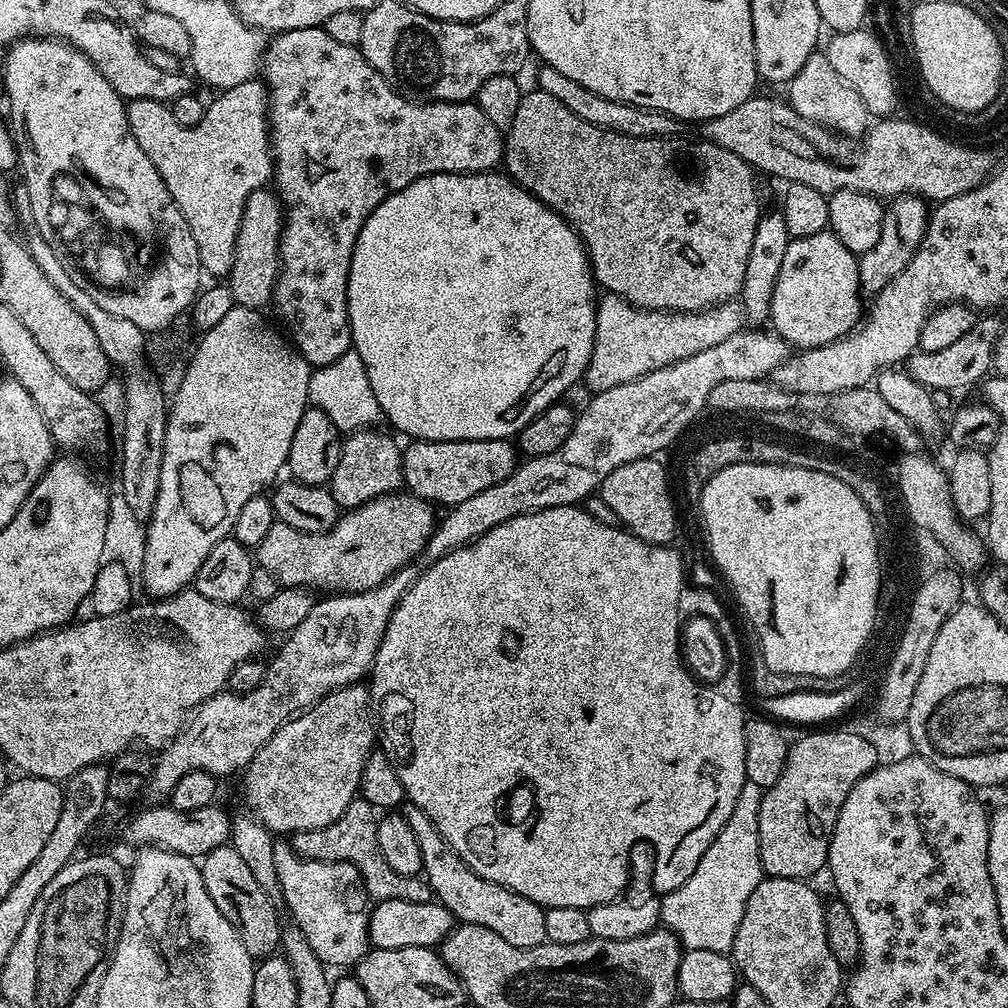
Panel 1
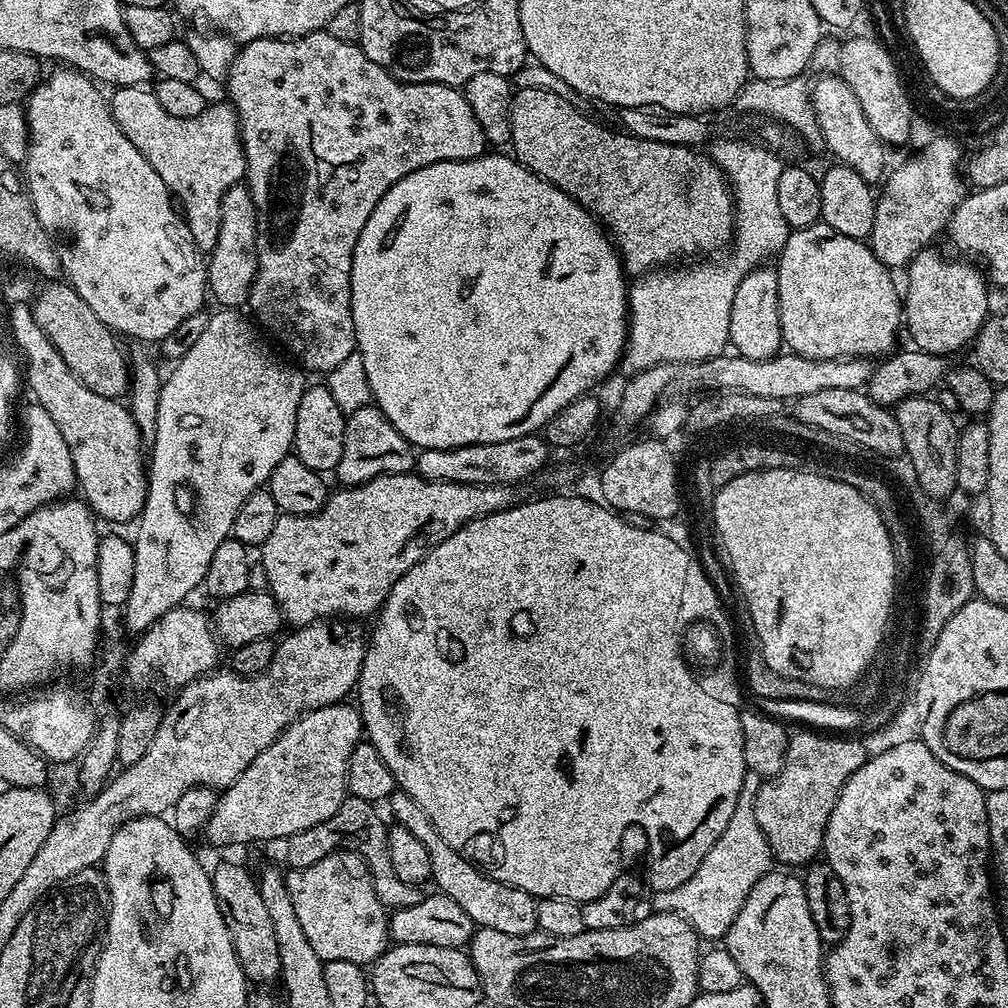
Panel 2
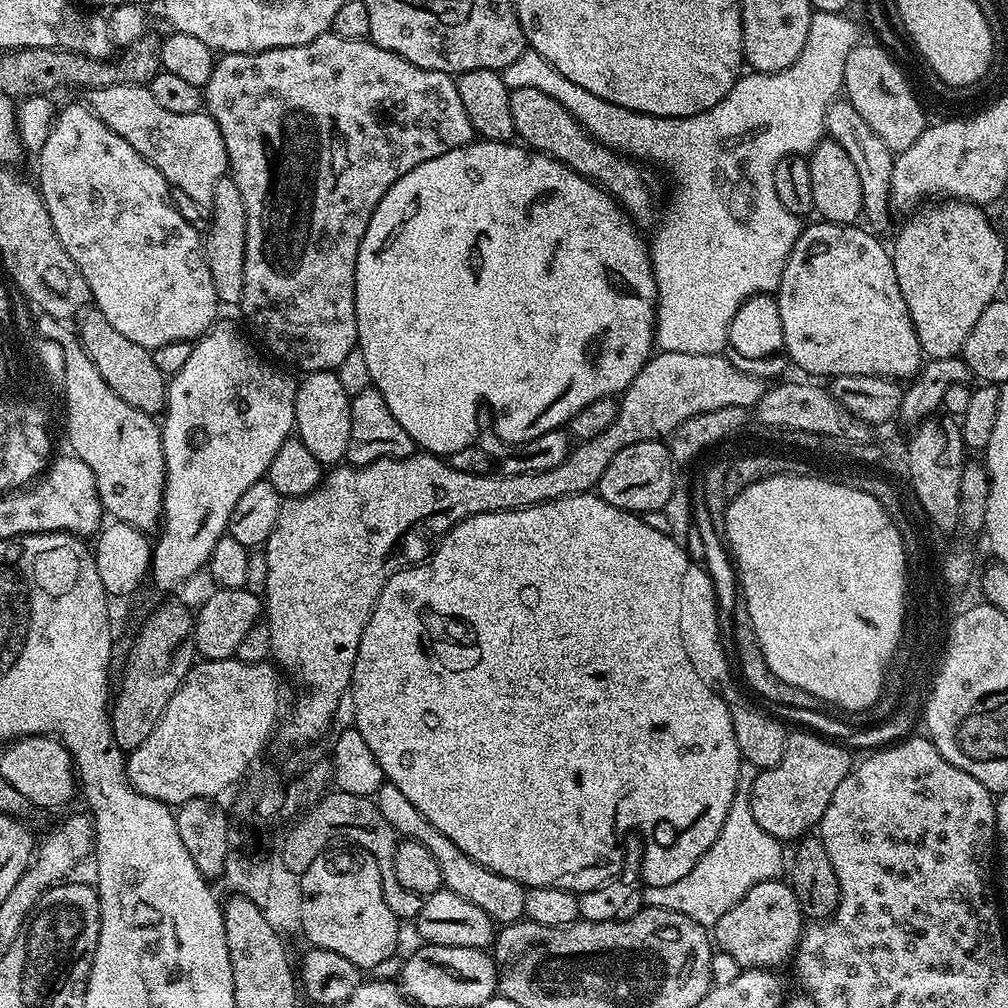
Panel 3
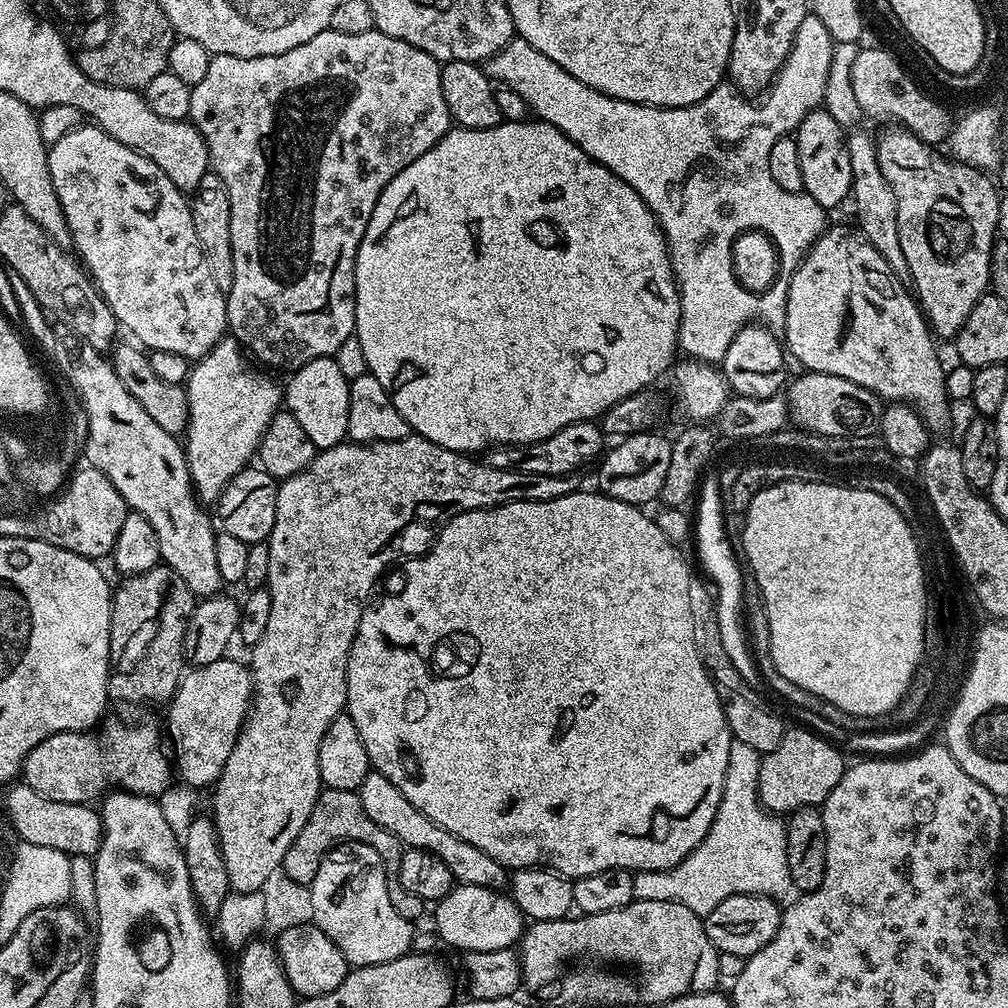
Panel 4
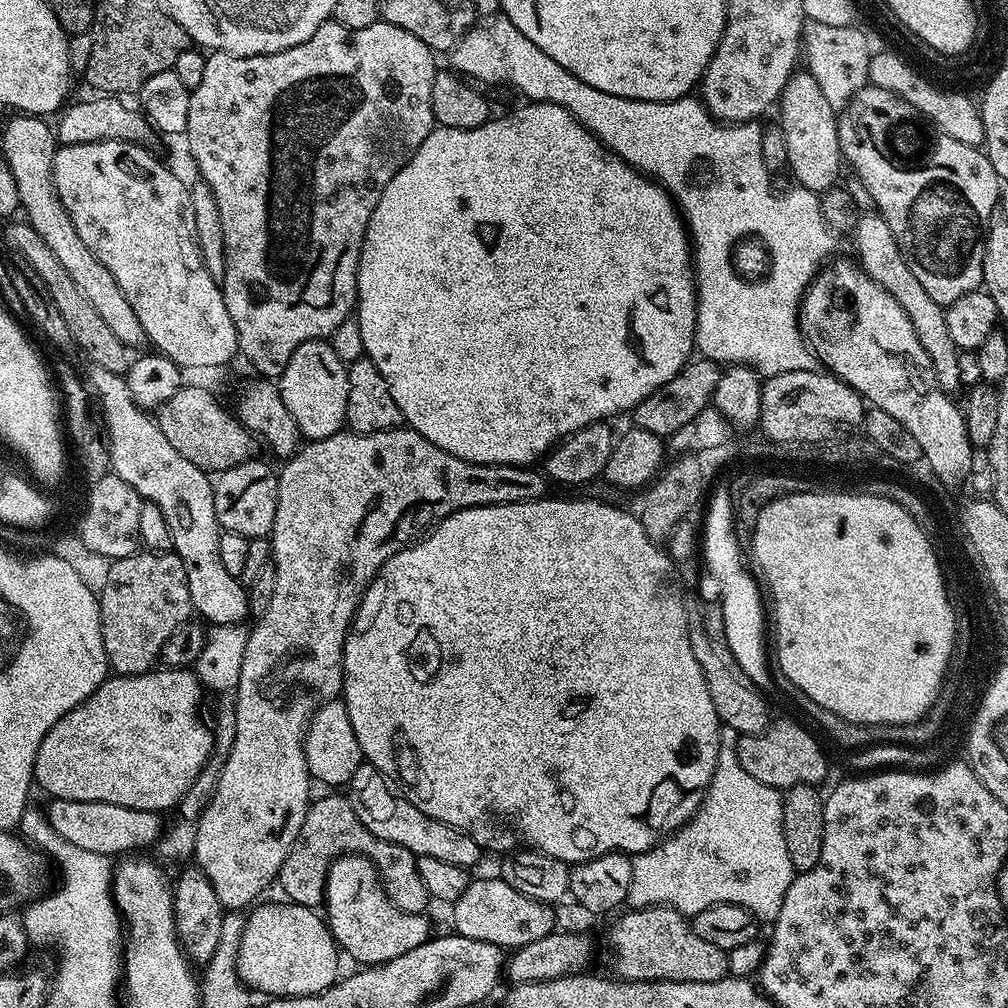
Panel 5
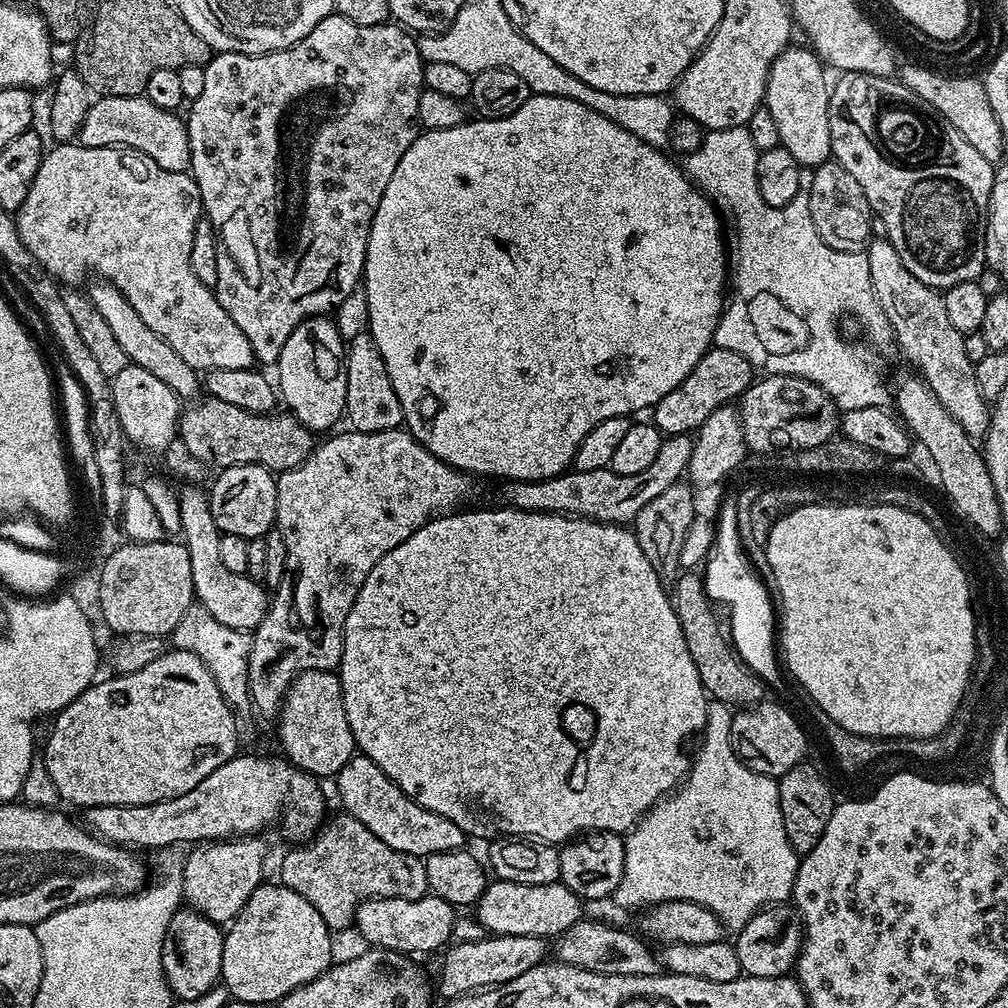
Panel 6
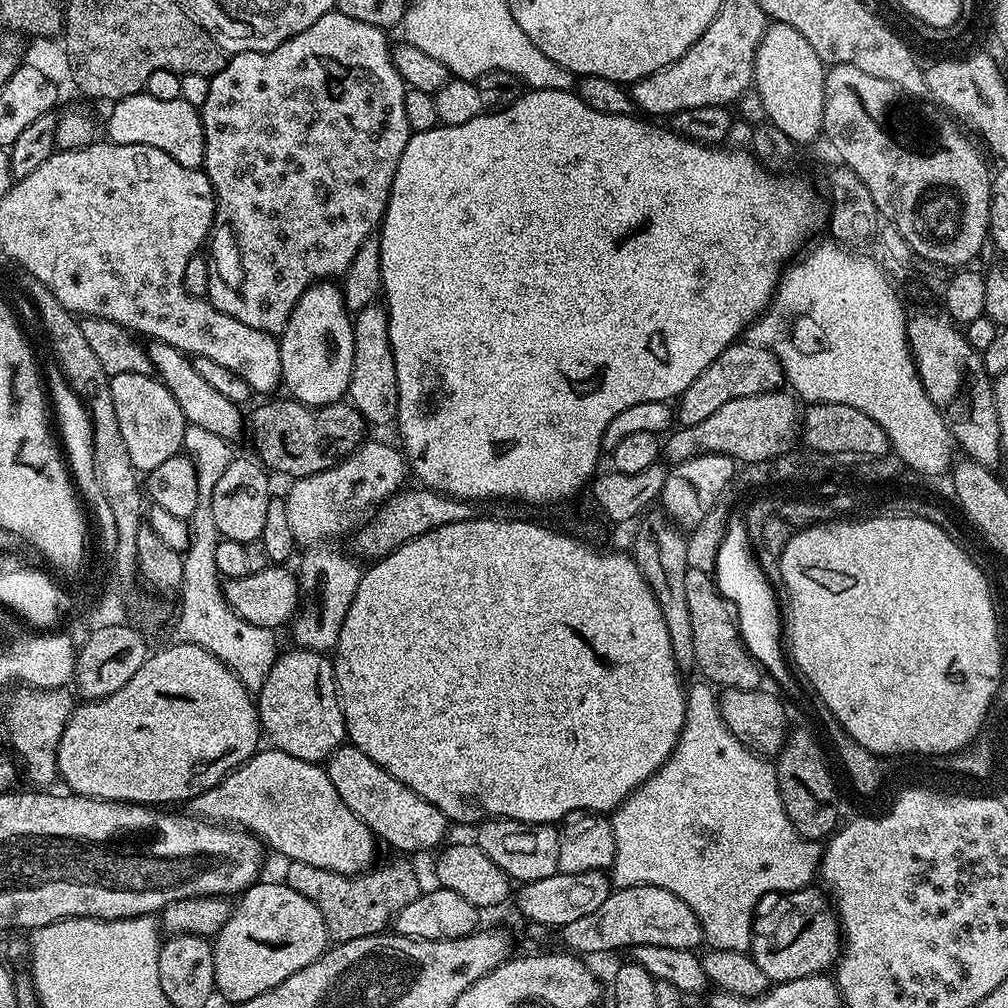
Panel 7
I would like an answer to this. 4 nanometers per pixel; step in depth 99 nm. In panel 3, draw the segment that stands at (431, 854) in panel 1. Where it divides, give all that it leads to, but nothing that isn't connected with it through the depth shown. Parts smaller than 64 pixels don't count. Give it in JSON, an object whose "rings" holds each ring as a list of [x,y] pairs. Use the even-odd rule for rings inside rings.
{"rings":[[[384,783],[376,792],[374,799],[382,818],[386,818],[386,822],[390,822],[390,826],[396,833],[403,839],[422,842],[422,846],[426,846],[426,850],[430,850],[430,854],[434,854],[434,858],[442,870],[445,888],[466,898],[466,902],[474,902],[474,906],[486,910],[486,914],[497,925],[514,924],[524,916],[524,893],[526,891],[524,885],[514,882],[502,874],[492,872],[486,866],[474,862],[474,858],[462,854],[462,850],[458,850],[458,846],[454,846],[454,842],[450,842],[450,838],[446,838],[446,834],[442,834],[442,830],[430,826],[427,818],[416,809],[414,802],[410,802],[410,798],[406,798],[406,794],[402,794],[402,790],[398,790],[398,786]]]}

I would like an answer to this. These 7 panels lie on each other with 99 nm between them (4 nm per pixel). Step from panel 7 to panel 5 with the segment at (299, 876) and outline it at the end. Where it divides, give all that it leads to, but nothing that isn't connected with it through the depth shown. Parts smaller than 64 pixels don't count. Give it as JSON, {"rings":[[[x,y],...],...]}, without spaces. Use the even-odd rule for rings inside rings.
{"rings":[[[328,794],[321,800],[313,799],[308,805],[306,822],[302,822],[302,830],[298,830],[298,838],[292,843],[292,849],[286,854],[286,862],[282,862],[278,877],[278,888],[285,892],[287,899],[298,906],[319,909],[324,903],[324,881],[328,878],[328,867],[339,856],[366,856],[371,860],[384,886],[384,893],[394,902],[394,906],[403,912],[427,913],[430,897],[422,878],[418,875],[416,855],[406,846],[398,846],[394,842],[386,842],[378,838],[378,834],[370,834],[366,826],[362,826],[362,818],[354,814],[354,806],[347,795]]]}

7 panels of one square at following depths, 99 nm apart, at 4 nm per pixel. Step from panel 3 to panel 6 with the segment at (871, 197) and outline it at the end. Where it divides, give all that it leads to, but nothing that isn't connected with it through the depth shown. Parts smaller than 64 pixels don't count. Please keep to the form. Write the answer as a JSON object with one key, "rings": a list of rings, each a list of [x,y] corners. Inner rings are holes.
{"rings":[[[872,238],[869,240],[866,255],[870,262],[870,282],[874,286],[876,300],[880,304],[881,310],[886,314],[888,327],[891,335],[896,335],[896,344],[900,347],[900,352],[913,364],[915,371],[921,380],[925,380],[938,402],[966,430],[966,434],[973,438],[984,438],[988,435],[988,428],[992,425],[992,408],[990,400],[987,400],[985,389],[978,382],[976,377],[976,365],[966,358],[966,346],[964,345],[964,333],[954,330],[954,325],[950,322],[950,317],[946,314],[946,302],[943,295],[937,289],[926,286],[926,282],[918,282],[910,270],[898,258],[898,250],[887,238]]]}

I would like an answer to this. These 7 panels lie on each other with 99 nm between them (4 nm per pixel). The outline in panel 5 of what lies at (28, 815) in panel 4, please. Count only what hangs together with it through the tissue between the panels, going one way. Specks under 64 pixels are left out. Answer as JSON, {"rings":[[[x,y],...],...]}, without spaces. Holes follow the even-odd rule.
{"rings":[[[53,799],[46,815],[50,826],[66,842],[90,850],[90,854],[102,854],[109,858],[144,850],[147,844],[155,845],[162,835],[161,813],[134,810],[126,806],[114,806],[110,802],[78,802]]]}

